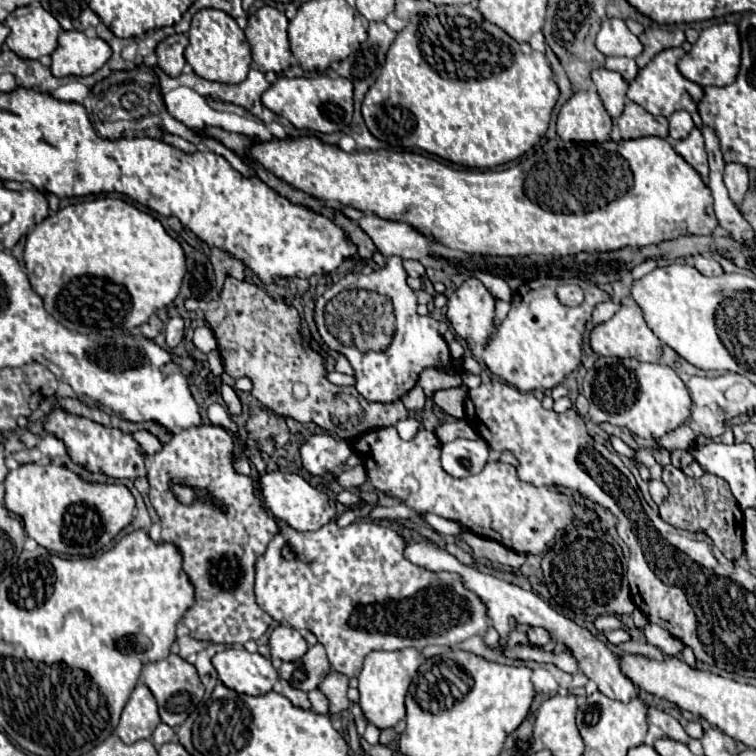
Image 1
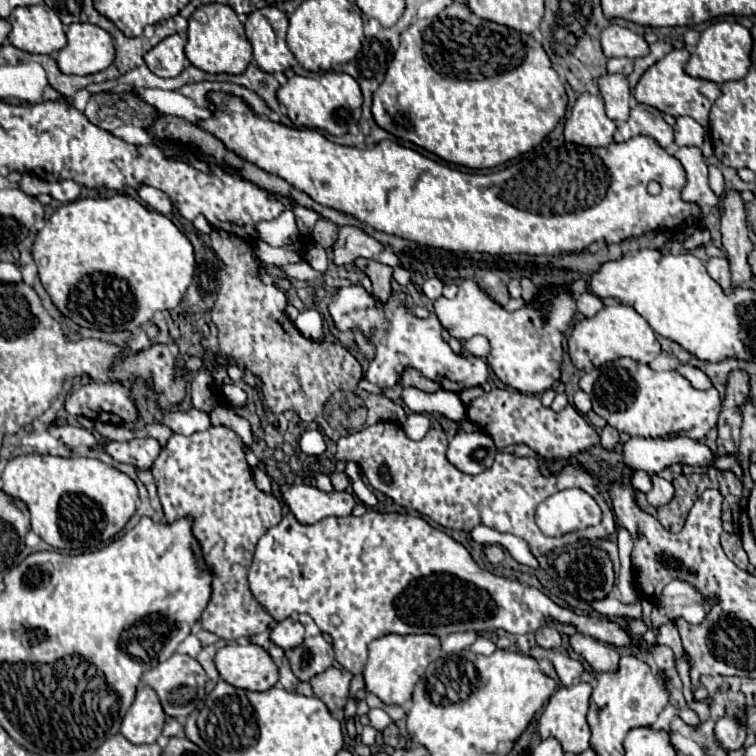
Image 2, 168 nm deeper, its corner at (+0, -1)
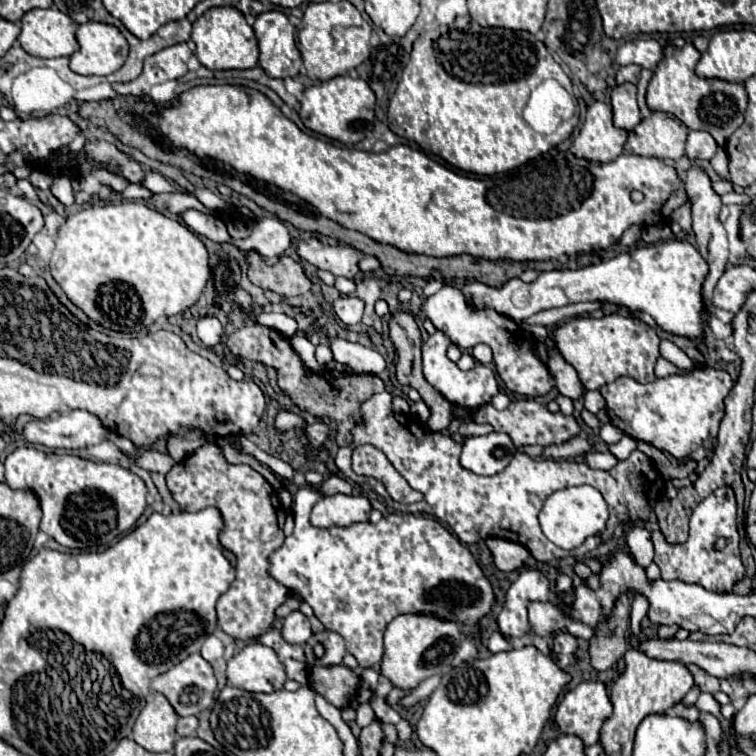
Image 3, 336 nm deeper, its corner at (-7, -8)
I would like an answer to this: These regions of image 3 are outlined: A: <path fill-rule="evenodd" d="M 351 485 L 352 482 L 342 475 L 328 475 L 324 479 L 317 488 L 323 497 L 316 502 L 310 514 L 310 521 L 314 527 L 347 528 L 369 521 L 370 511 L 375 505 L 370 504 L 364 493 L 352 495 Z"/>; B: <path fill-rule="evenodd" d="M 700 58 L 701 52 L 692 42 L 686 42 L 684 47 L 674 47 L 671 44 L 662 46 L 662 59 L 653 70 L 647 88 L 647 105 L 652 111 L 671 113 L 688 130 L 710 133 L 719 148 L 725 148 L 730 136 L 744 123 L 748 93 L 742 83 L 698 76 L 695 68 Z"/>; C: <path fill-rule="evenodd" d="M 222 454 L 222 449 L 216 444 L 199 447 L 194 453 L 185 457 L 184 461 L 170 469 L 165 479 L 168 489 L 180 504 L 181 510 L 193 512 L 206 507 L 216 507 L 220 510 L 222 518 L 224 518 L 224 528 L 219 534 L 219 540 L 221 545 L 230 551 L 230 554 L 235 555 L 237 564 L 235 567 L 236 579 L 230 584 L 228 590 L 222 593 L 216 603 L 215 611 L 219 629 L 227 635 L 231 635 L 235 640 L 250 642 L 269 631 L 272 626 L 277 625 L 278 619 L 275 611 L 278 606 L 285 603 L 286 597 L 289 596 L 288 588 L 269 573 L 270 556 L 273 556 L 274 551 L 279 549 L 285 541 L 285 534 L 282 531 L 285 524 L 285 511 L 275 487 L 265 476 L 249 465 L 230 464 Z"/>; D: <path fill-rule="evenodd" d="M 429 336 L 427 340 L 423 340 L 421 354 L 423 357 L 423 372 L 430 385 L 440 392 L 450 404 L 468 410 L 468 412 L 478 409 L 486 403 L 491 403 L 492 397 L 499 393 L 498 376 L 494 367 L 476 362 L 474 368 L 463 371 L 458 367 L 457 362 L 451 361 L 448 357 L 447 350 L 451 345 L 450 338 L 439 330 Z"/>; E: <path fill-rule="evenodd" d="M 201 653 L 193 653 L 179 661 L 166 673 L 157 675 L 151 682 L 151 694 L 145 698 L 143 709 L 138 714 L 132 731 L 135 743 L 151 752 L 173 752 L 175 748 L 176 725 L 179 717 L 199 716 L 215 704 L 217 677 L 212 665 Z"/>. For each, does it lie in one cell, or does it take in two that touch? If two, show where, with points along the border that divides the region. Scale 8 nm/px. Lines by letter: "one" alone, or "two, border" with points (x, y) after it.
A: two, border (350, 494), (336, 493), (323, 496)
B: one
C: one
D: one
E: two, border (152, 691), (159, 692), (179, 716)

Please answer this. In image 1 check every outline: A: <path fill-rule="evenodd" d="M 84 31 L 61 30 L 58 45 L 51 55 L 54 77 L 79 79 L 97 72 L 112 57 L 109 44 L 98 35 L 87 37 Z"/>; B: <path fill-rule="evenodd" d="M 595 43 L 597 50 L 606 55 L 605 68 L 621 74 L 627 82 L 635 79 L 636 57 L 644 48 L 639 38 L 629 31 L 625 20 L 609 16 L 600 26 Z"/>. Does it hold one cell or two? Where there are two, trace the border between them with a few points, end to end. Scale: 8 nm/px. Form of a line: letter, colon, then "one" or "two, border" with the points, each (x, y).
A: one
B: two, border (606, 56), (615, 55), (635, 58)

